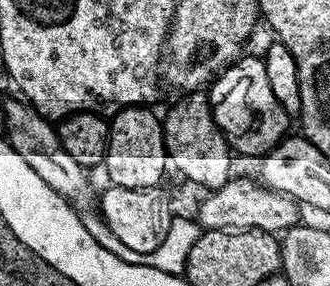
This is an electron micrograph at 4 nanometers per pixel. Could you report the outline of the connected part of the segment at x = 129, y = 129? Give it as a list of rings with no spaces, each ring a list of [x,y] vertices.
[[[147,106],[125,107],[111,116],[108,129],[108,152],[104,155],[103,170],[108,170],[107,182],[113,187],[146,189],[157,186],[169,166],[169,155],[164,145],[161,116],[148,111]]]

